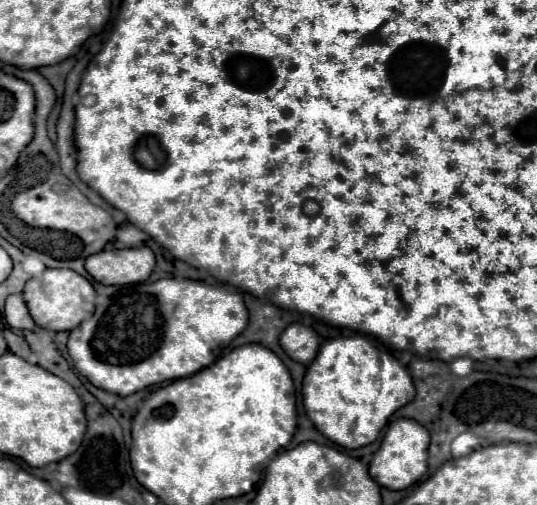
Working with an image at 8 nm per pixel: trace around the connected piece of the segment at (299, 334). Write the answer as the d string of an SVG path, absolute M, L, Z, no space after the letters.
M301 323L289 325L281 335L281 347L293 361L299 363L313 361L319 351L319 345L321 345L319 335L311 327L305 327Z

